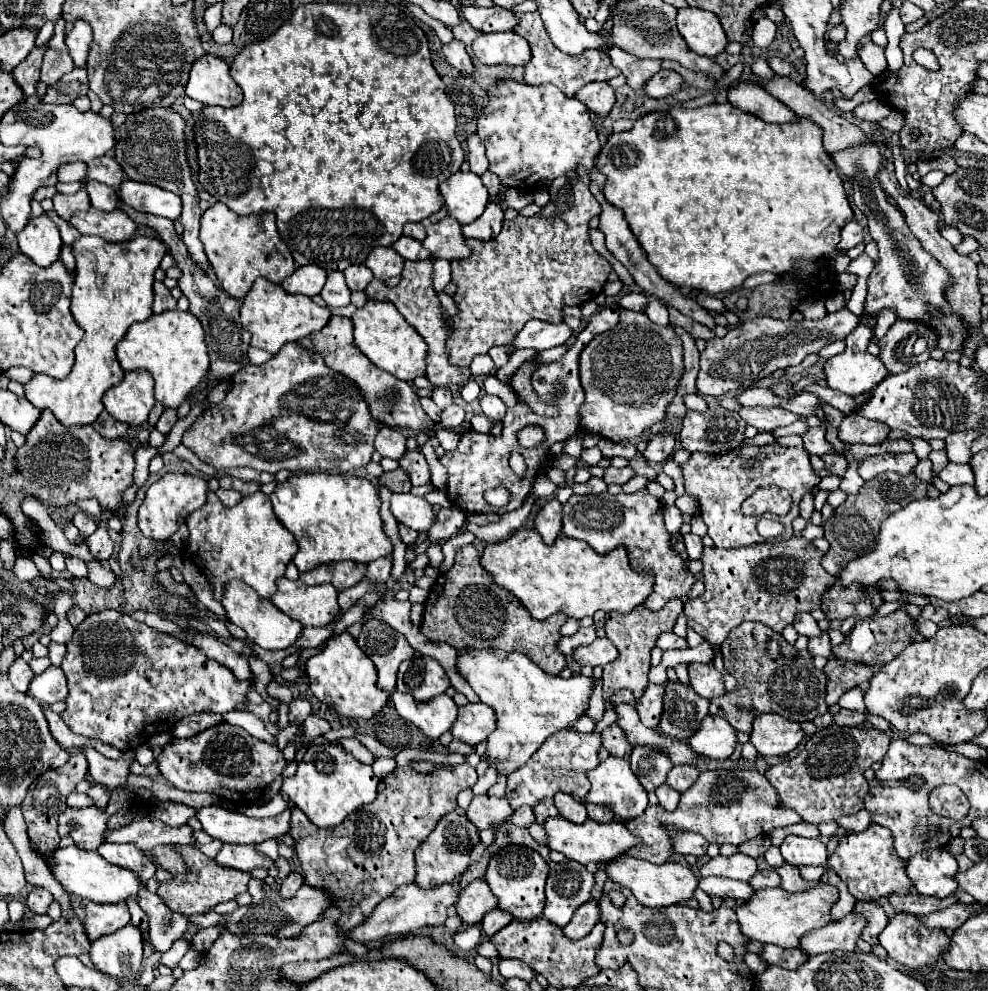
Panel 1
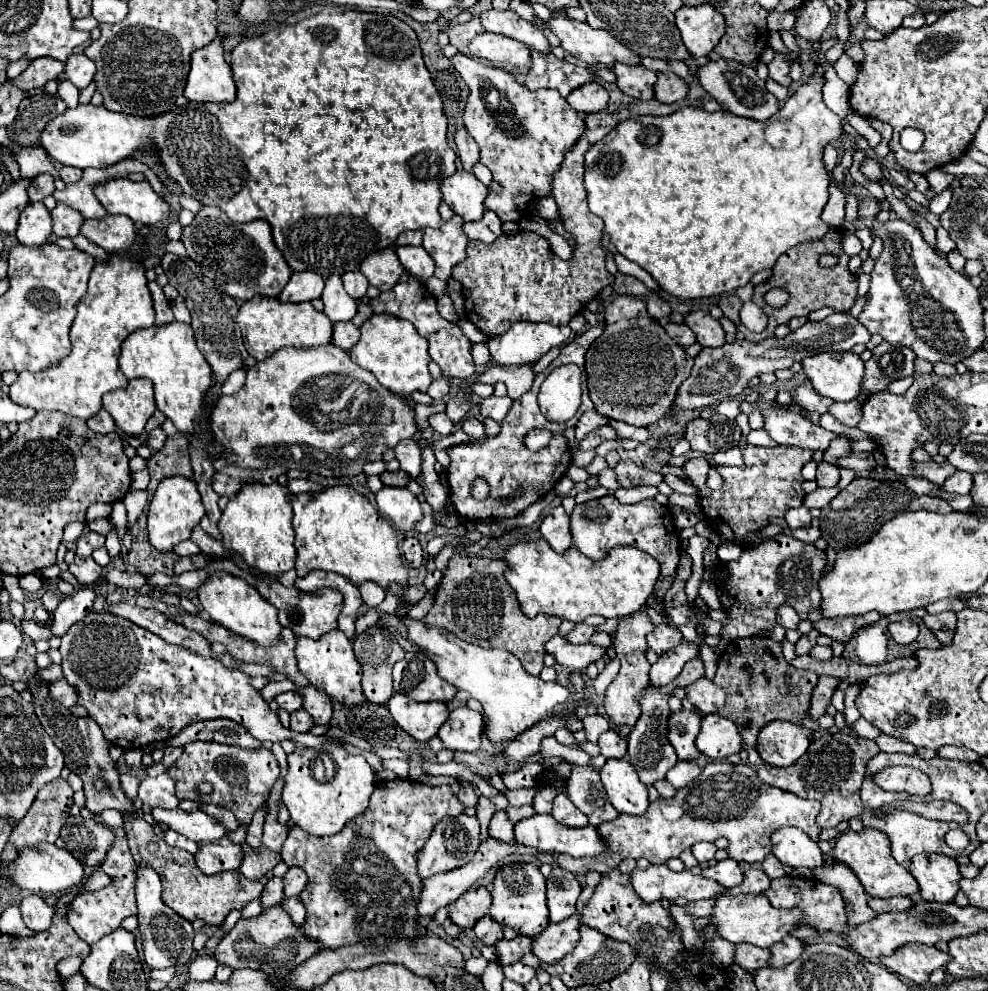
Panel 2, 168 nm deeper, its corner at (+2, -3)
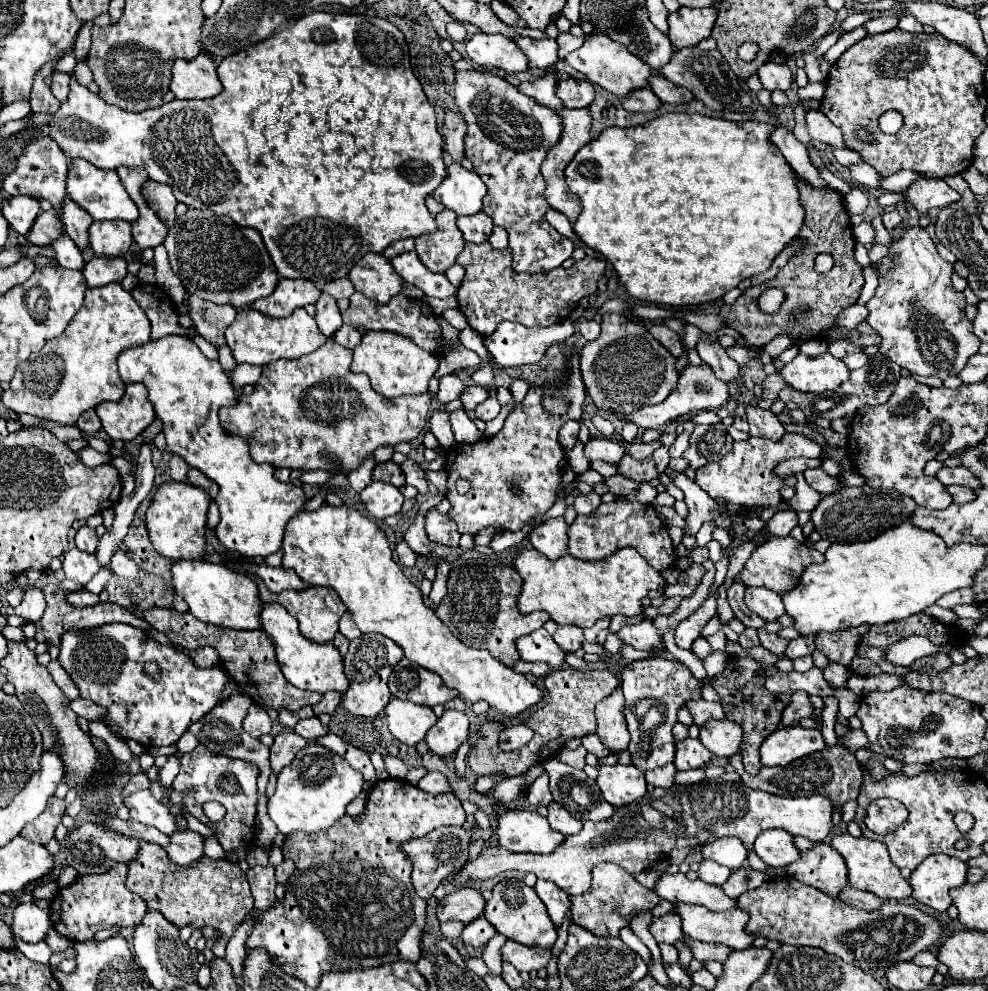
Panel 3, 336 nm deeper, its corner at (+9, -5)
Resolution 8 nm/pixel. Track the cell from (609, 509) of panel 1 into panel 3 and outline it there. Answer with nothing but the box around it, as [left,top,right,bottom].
[569,501,675,571]

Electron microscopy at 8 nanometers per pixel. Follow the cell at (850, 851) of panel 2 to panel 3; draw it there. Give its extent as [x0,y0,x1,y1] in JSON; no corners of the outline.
[831,833,911,901]

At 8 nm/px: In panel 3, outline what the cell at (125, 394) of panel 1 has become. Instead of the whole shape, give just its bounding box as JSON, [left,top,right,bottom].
[95,383,155,441]

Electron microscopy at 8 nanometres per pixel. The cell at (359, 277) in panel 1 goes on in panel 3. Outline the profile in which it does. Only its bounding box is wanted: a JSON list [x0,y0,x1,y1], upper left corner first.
[323,277,355,299]

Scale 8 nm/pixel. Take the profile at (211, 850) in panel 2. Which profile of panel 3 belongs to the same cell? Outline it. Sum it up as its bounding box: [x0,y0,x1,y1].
[165,831,203,865]

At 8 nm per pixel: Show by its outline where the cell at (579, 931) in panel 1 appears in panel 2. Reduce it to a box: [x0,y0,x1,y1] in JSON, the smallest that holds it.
[532,915,580,963]

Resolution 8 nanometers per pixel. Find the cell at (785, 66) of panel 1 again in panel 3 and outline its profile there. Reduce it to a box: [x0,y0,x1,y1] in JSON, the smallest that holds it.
[757,63,793,91]

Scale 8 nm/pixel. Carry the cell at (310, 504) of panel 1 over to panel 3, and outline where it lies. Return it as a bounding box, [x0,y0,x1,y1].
[283,505,543,715]

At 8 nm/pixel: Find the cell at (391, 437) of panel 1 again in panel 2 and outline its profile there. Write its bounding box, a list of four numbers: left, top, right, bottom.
[394,439,422,479]

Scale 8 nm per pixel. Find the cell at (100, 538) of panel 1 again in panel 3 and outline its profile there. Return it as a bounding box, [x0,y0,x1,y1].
[75,527,99,553]

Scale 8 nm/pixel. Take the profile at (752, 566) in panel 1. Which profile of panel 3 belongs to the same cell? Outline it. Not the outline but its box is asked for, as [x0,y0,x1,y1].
[737,535,825,595]

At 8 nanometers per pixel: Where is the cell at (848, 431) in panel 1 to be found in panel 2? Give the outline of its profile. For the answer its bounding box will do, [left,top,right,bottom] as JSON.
[822,437,850,463]

